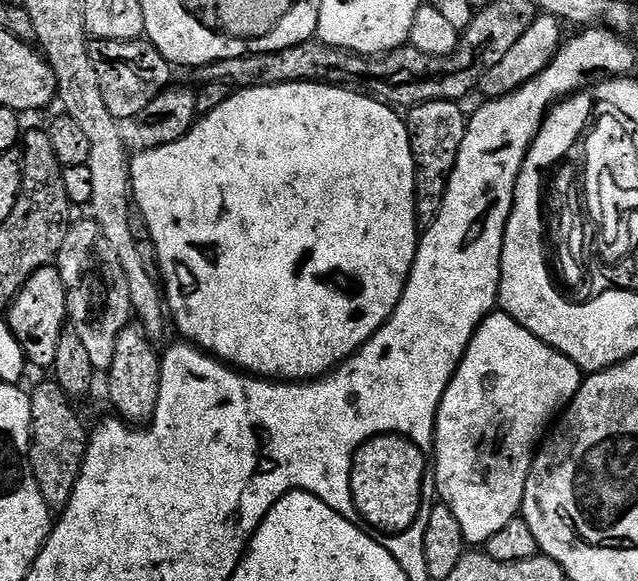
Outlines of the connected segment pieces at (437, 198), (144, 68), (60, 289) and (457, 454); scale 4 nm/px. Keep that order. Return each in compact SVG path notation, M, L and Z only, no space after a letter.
M431 100L417 104L407 113L408 132L412 135L412 153L416 163L416 222L427 230L438 218L446 198L448 175L454 170L458 150L464 147L466 112L455 100Z
M144 38L130 41L89 39L88 53L90 62L94 64L94 74L98 76L102 98L106 101L106 110L110 110L110 114L118 122L125 122L124 120L128 119L131 121L139 116L142 110L146 110L146 106L150 106L150 102L154 102L154 98L169 87L168 79L174 72L173 65L169 64L168 59Z
M54 266L38 269L24 283L20 293L12 299L12 303L6 312L6 321L24 348L27 359L33 365L36 363L40 368L51 369L55 362L52 354L55 352L67 321L65 284L62 282L59 269Z
M501 310L493 311L478 325L476 332L472 335L472 341L464 352L464 357L456 367L456 373L453 374L452 381L446 386L442 402L438 406L434 437L434 492L439 503L447 507L454 518L457 519L464 539L469 545L484 545L490 538L494 538L494 534L498 534L498 530L502 530L508 523L521 515L520 507L524 501L526 478L530 474L530 466L532 465L532 459L536 456L536 449L549 431L550 425L557 419L558 414L563 413L574 398L574 394L580 388L581 379L580 367L574 361L566 358L566 354L560 353L547 345L546 342L540 341L530 330L524 329L507 313Z

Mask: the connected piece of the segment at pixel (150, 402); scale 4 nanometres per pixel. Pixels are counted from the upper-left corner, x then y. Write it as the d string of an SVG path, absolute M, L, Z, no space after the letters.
M125 326L114 342L114 358L106 373L106 386L112 408L117 417L129 426L144 426L151 421L158 404L160 389L160 362L153 343L144 329L139 326Z

